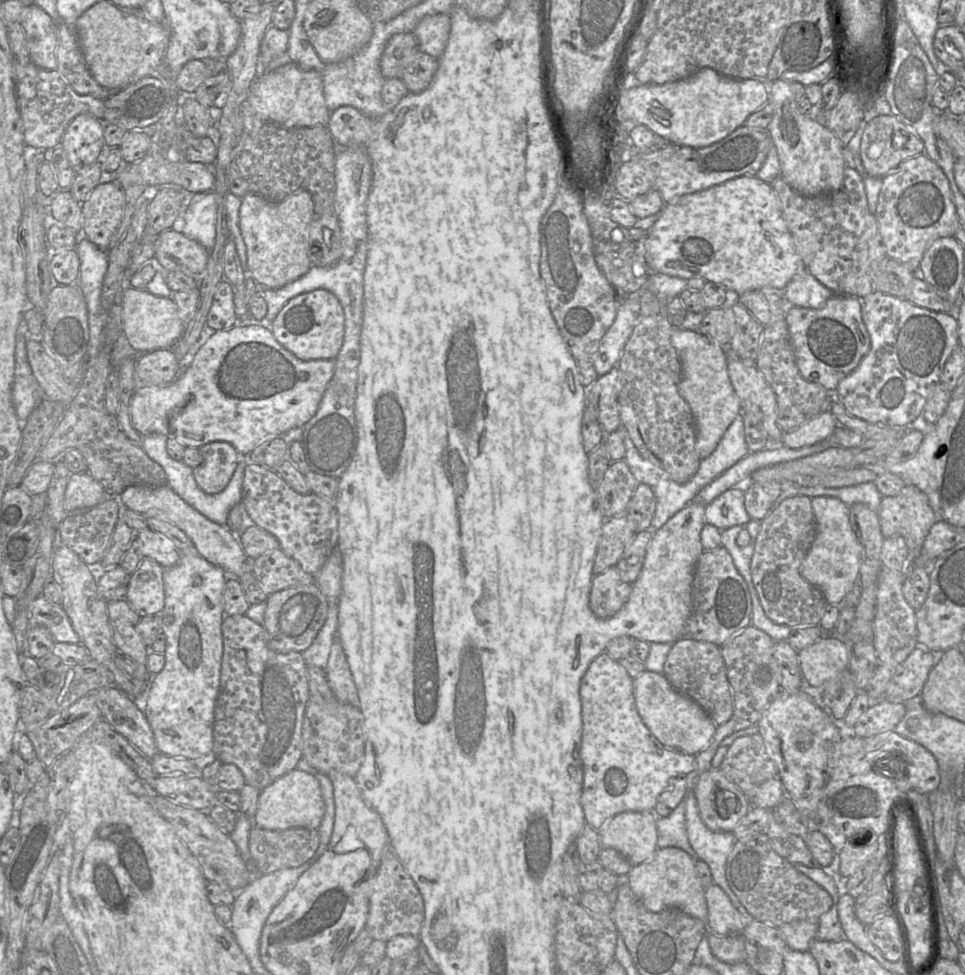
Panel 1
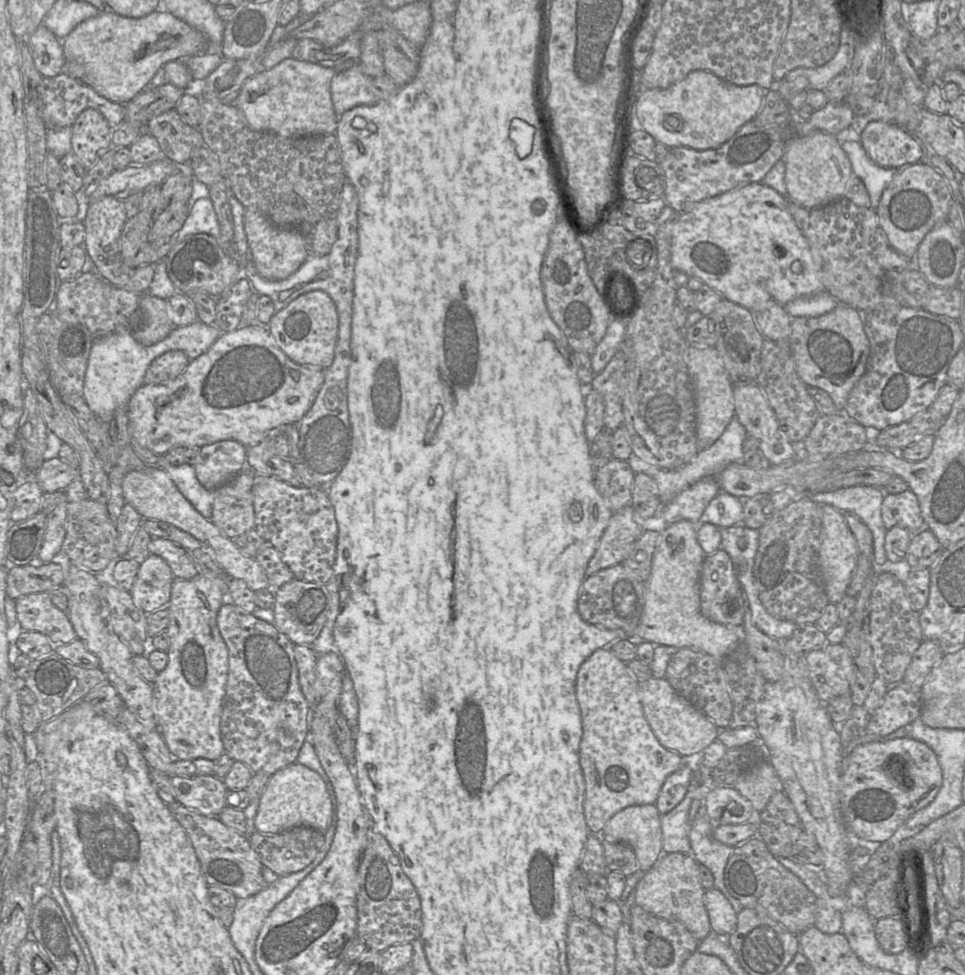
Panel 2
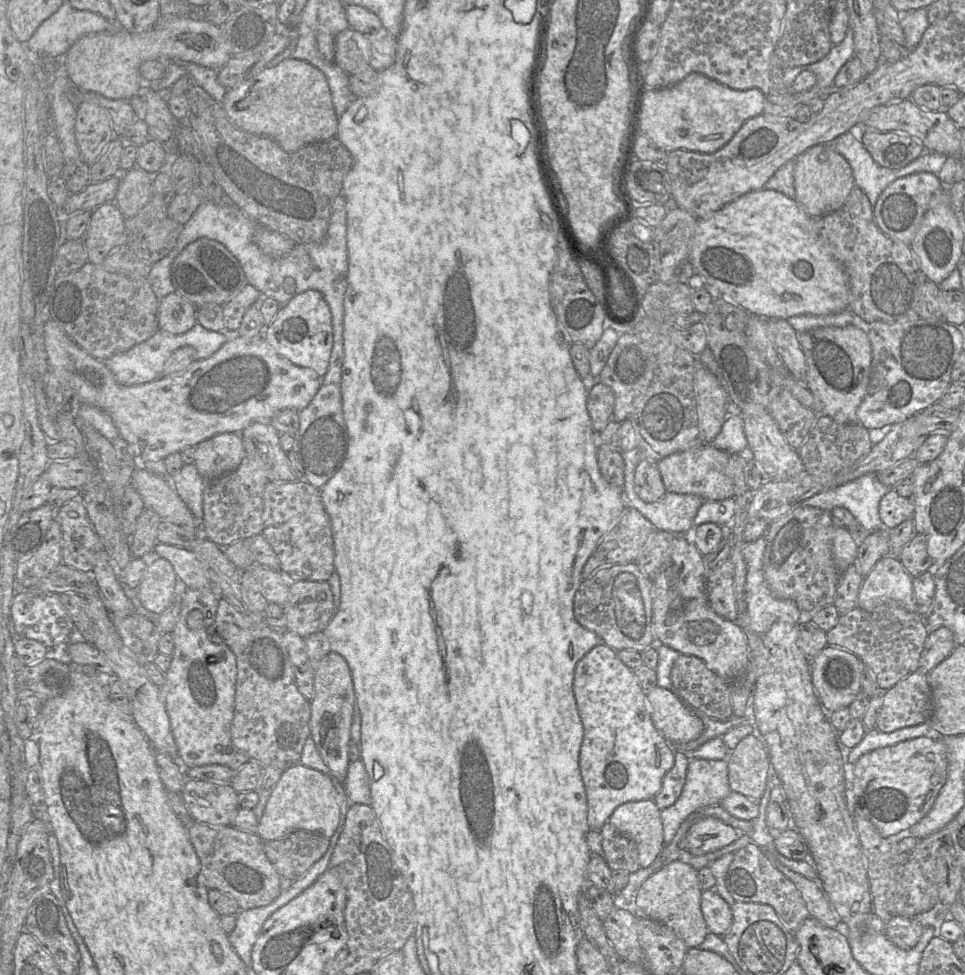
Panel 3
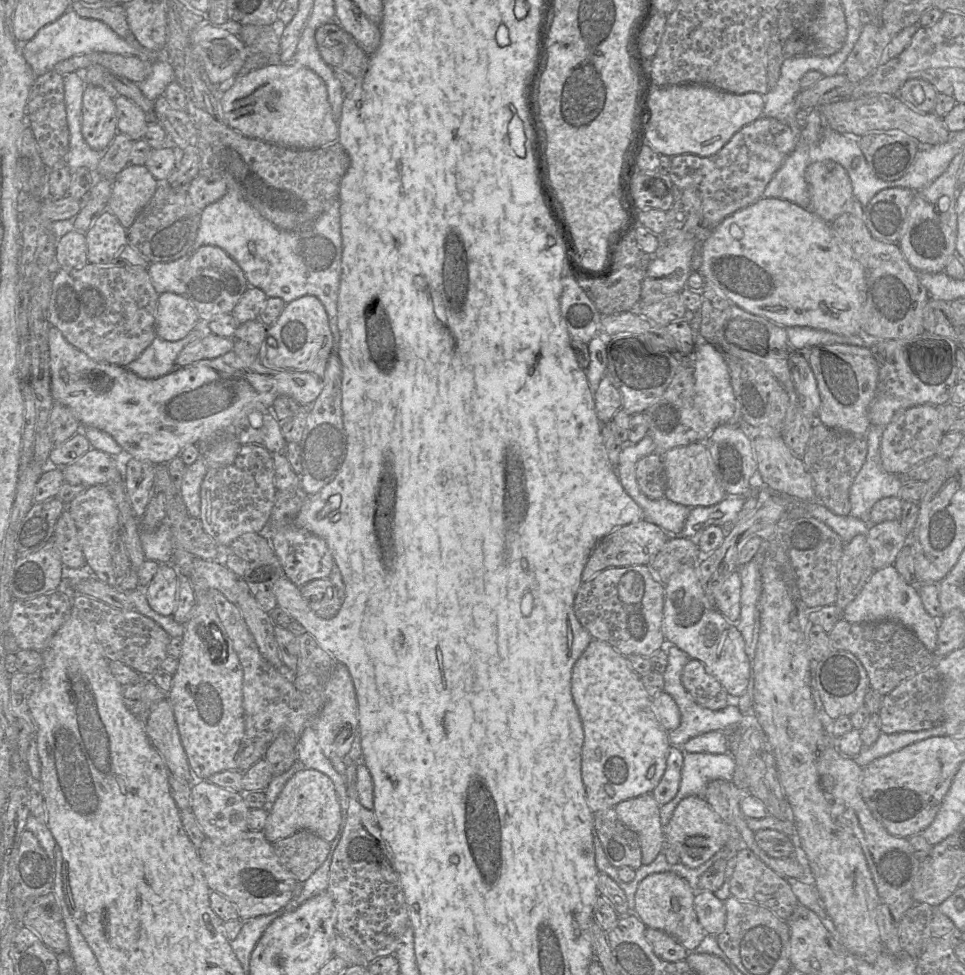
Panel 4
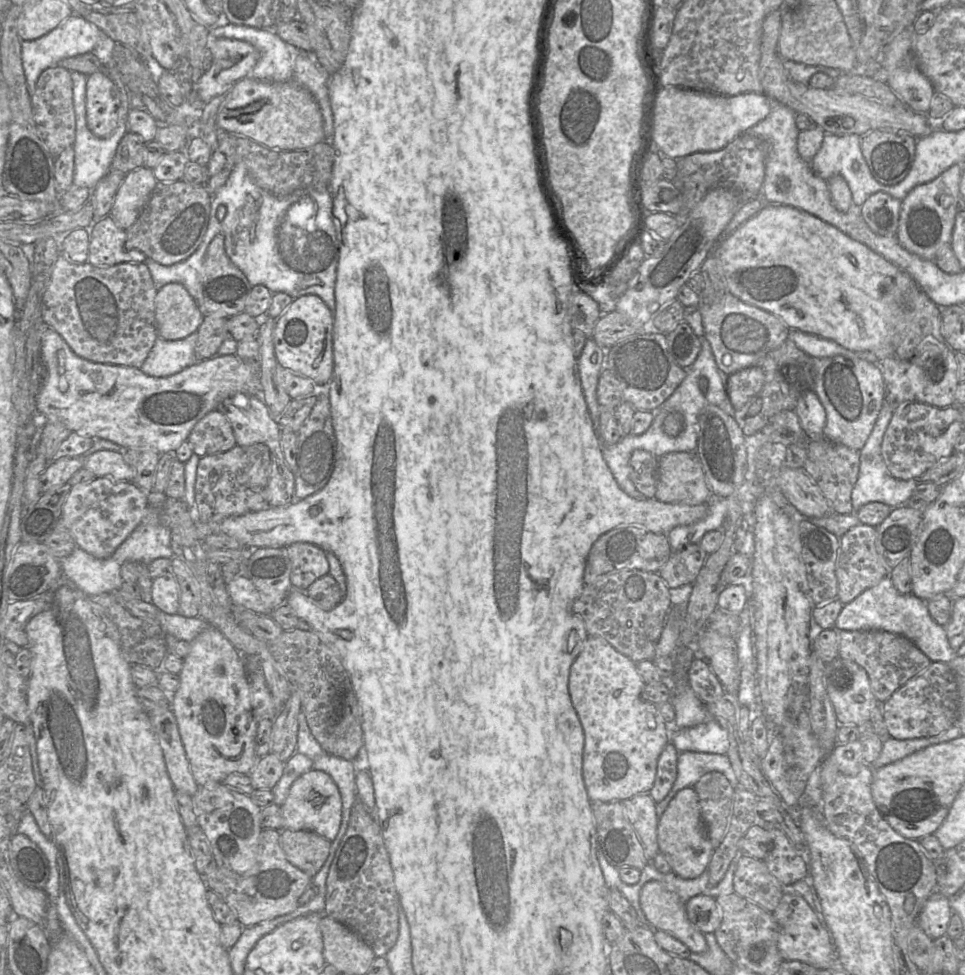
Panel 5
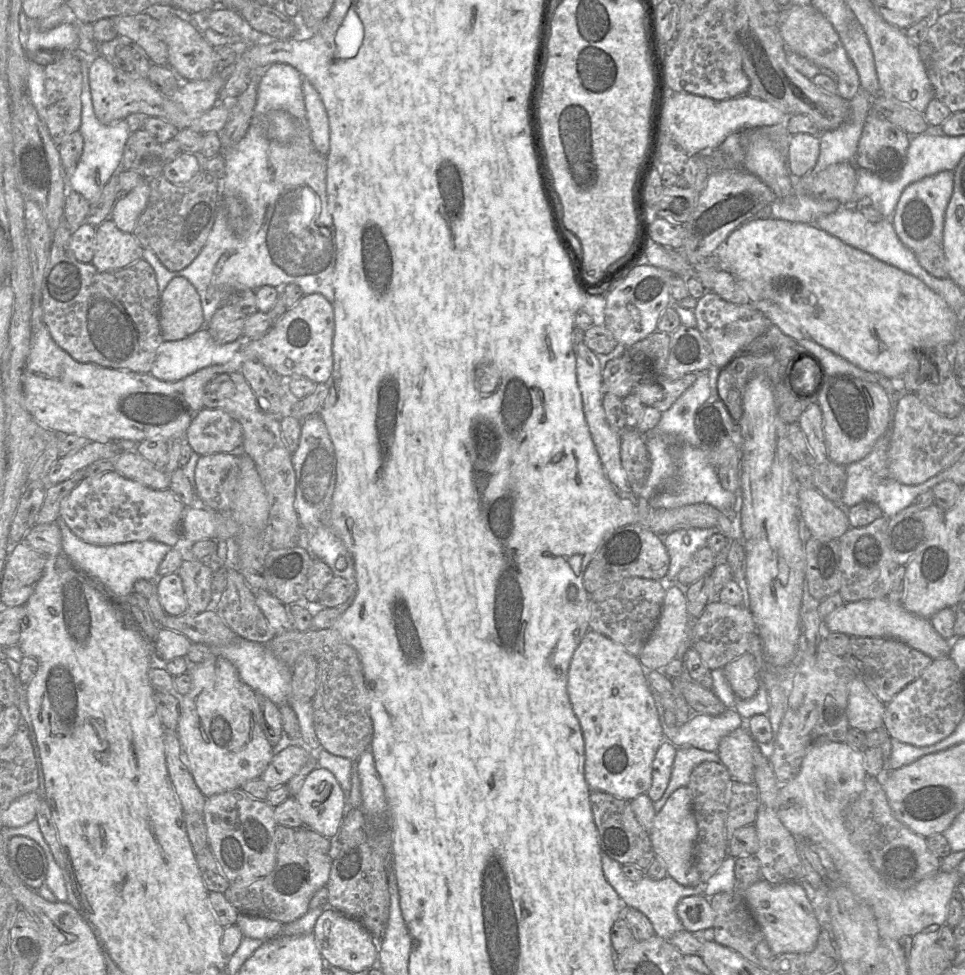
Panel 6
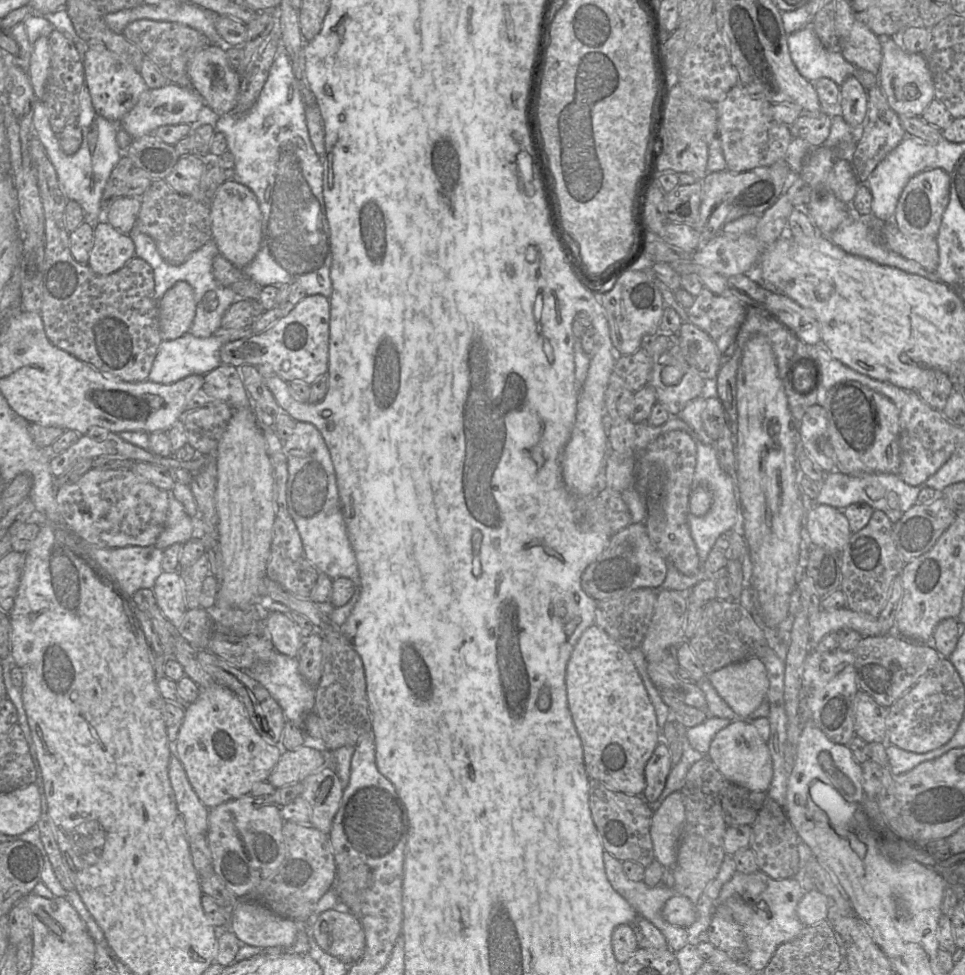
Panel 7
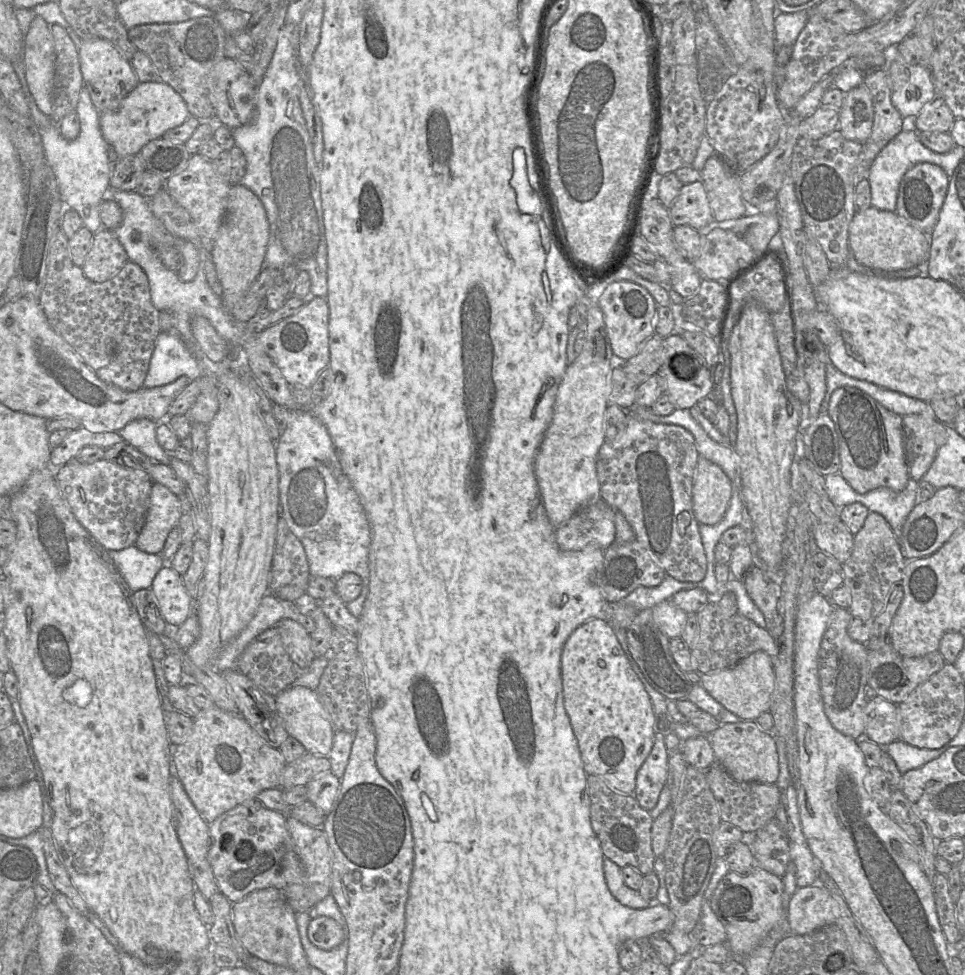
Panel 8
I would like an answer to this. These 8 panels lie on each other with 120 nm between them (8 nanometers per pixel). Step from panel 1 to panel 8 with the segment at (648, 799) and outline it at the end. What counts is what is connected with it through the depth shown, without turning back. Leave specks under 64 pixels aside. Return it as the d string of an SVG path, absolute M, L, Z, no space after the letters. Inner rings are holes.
M596 617L588 620L587 622L581 624L577 627L570 636L566 639L563 644L560 656L560 673L561 673L561 684L562 684L562 694L563 694L563 704L566 713L569 717L570 724L578 749L580 752L580 758L582 761L582 767L585 772L585 780L587 775L596 775L602 778L612 789L623 793L634 795L636 787L636 776L637 772L648 757L649 753L654 744L655 740L655 713L653 711L653 706L649 695L647 694L643 684L639 680L638 676L635 674L631 668L627 657L622 650L620 643L614 633L614 627L605 619L605 617Z

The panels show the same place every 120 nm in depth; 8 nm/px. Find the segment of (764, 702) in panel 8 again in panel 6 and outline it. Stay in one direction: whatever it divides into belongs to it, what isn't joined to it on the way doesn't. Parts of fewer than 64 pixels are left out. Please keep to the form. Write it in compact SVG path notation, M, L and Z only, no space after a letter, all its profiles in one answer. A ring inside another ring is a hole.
M743 654L726 664L723 671L736 697L749 699L756 694L760 680L753 655Z

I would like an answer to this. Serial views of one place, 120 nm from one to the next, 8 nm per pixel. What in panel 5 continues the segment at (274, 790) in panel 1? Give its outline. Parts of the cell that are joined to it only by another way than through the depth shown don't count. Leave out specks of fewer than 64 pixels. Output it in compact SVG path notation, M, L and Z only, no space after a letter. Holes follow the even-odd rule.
M311 769L299 776L280 806L284 829L313 831L329 841L333 841L338 834L342 820L342 800L337 784L324 771Z

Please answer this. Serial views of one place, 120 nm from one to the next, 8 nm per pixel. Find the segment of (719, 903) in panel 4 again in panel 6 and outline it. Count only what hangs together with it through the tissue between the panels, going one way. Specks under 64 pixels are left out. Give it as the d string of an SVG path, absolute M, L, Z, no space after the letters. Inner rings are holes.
M704 895L682 898L677 904L676 912L684 929L691 933L712 928L715 921L710 899Z

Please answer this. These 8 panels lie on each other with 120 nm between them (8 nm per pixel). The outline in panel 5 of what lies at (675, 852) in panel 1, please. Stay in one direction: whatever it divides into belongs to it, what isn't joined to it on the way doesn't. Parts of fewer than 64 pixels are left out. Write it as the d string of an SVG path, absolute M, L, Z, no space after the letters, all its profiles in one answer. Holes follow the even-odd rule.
M651 880L645 883L640 893L640 904L652 929L669 933L686 945L691 953L707 950L705 936L690 922L685 903L662 882Z

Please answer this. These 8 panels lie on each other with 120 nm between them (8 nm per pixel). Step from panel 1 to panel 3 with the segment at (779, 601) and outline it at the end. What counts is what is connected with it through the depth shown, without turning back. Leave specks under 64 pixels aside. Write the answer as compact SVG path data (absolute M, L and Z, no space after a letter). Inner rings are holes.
M799 505L769 523L765 534L763 570L775 598L794 601L803 613L813 613L833 604L840 578L833 554L834 532L831 513L812 506Z

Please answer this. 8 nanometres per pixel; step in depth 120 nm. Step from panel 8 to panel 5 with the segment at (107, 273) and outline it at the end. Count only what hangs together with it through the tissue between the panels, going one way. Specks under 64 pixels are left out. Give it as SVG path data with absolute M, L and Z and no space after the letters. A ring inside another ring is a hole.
M110 215L89 228L88 262L98 267L120 263L145 263L146 255L130 246L127 233Z

